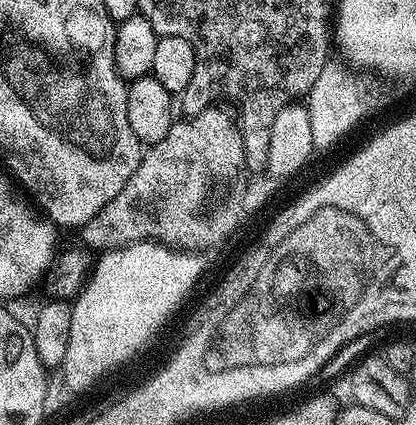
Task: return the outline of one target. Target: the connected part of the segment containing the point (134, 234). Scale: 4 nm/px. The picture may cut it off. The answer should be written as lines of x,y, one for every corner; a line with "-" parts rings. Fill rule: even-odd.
210,105
198,115
178,118
167,137
142,154
127,185
80,228
80,242
90,252
104,253
153,239
202,247
221,239
237,223
245,187
241,181
247,173
245,146
238,120
219,108

